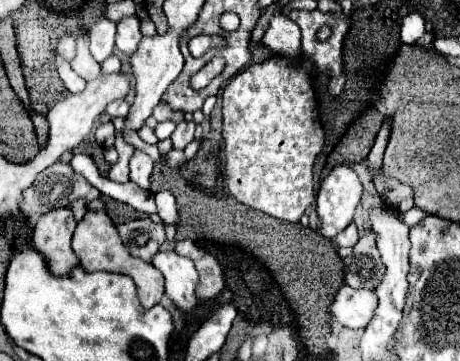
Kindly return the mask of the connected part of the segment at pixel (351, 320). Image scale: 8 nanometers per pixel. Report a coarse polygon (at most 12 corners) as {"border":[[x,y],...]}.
{"border":[[339,286],[329,312],[335,322],[365,328],[377,298]]}

